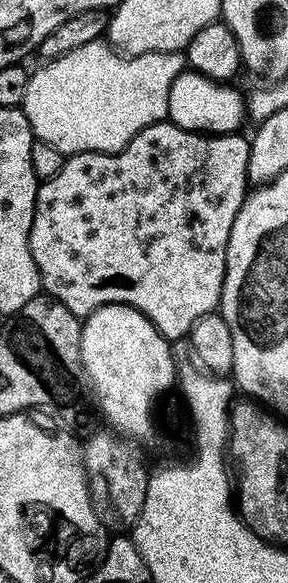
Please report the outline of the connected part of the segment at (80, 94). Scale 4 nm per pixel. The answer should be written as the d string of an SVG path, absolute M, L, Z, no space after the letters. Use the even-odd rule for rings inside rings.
M98 39L40 65L31 72L29 90L25 90L21 105L29 118L29 126L35 131L36 140L49 142L64 154L121 152L138 132L160 123L167 116L169 90L184 71L185 56L183 52L146 52L140 56L128 56Z

